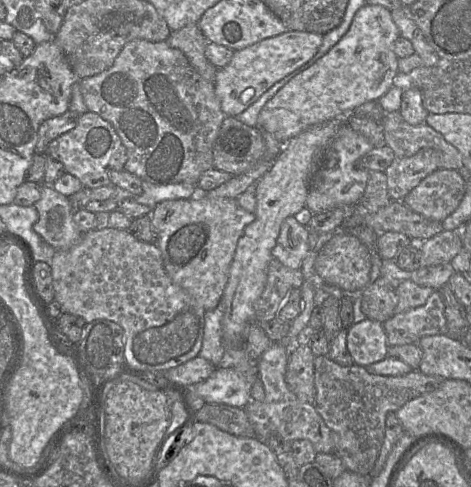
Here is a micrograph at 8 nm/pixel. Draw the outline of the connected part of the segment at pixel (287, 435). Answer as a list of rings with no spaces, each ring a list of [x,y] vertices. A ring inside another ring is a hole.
[[[273,343],[255,362],[258,378],[262,382],[265,397],[262,401],[251,400],[245,407],[255,438],[267,443],[271,435],[278,435],[288,442],[309,440],[316,453],[335,454],[335,436],[327,427],[314,405],[298,399],[285,382],[285,372],[292,347],[288,344]]]

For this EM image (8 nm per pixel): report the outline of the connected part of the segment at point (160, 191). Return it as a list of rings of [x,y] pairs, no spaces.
[[[142,180],[143,192],[141,195],[133,195],[117,187],[117,197],[112,199],[121,200],[133,198],[136,202],[154,208],[158,203],[165,200],[189,199],[199,194],[197,187],[186,183],[153,184]]]

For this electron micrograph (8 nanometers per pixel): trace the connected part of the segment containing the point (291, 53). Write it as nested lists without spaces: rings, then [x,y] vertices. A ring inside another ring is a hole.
[[[286,31],[234,51],[230,63],[223,68],[218,68],[214,81],[215,93],[225,115],[236,117],[244,112],[276,82],[307,63],[317,53],[322,41],[321,34]]]

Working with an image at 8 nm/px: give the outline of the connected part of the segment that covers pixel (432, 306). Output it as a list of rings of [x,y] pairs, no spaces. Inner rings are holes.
[[[434,290],[422,306],[395,313],[383,323],[389,346],[417,343],[420,338],[430,335],[446,335],[447,324],[444,316],[444,303],[437,290]]]

